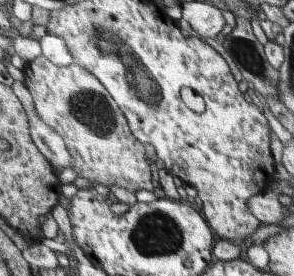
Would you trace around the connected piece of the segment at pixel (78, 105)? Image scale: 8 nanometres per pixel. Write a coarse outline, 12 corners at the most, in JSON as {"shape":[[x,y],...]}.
{"shape":[[44,55],[24,82],[92,185],[154,191],[118,102],[78,63]]}

